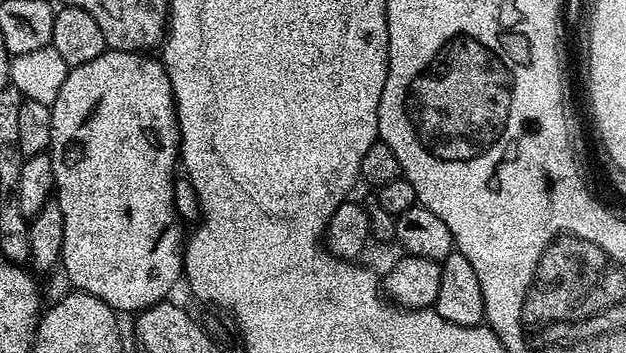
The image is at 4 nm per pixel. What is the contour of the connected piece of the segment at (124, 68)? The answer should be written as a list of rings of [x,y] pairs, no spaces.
[[[106,49],[101,56],[97,56],[97,60],[89,60],[89,64],[70,67],[65,76],[65,82],[61,86],[61,92],[50,106],[53,116],[53,132],[49,153],[53,160],[53,176],[55,177],[54,197],[61,208],[61,216],[65,216],[61,270],[67,273],[67,278],[75,285],[72,287],[76,291],[89,296],[97,296],[97,300],[105,300],[105,304],[109,304],[116,312],[122,312],[122,310],[138,312],[164,301],[170,295],[167,293],[184,277],[185,230],[183,234],[182,228],[179,227],[181,218],[175,211],[172,186],[177,177],[177,163],[179,162],[179,121],[175,115],[175,97],[167,70],[158,57],[151,57],[155,56],[147,52]]]

